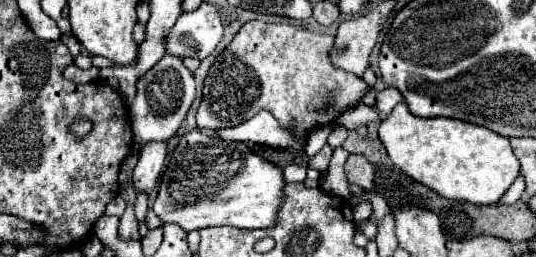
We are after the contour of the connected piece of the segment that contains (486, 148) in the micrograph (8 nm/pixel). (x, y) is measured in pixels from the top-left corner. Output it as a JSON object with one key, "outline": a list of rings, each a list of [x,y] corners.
{"outline":[[[399,103],[391,115],[381,121],[379,139],[387,147],[391,161],[403,173],[447,199],[493,205],[519,175],[519,161],[507,137],[459,119],[421,119],[411,115],[405,103]]]}

